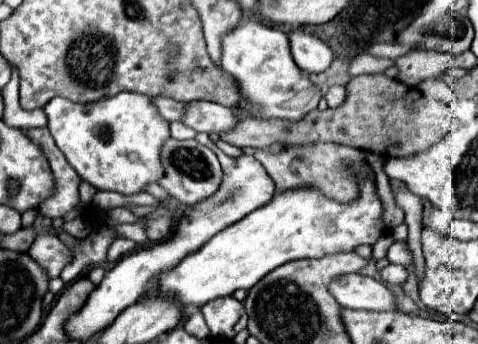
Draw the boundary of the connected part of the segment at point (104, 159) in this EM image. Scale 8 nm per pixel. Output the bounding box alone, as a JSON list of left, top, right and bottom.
[43,91,169,195]

